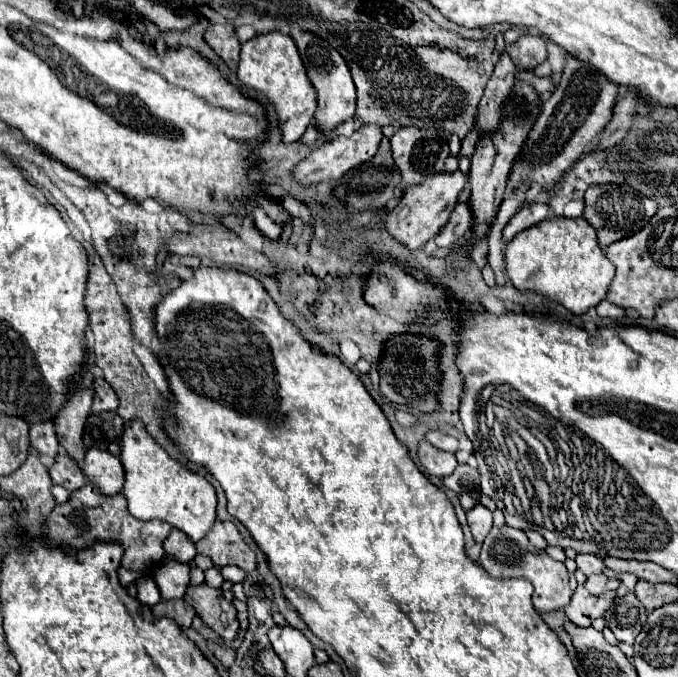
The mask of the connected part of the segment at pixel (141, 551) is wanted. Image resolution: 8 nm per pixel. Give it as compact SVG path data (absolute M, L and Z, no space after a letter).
M86 484L84 488L76 490L66 504L58 504L52 510L52 514L48 516L44 534L52 536L54 544L58 544L58 546L70 546L70 548L78 548L78 550L92 546L96 540L122 542L122 546L124 546L124 556L122 556L124 568L148 574L164 558L162 544L164 544L166 536L170 534L170 524L160 522L160 520L142 522L128 512L124 494L106 496L98 490L98 486Z

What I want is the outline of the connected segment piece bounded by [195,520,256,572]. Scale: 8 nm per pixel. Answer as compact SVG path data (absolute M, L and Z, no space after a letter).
M216 520L210 532L195 546L198 553L212 558L216 568L238 566L246 572L256 570L256 556L232 522Z

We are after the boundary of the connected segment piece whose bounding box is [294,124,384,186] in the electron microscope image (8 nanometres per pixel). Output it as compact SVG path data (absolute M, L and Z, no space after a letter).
M366 124L366 126L358 128L350 138L336 136L330 142L326 142L324 146L316 148L306 160L302 160L294 168L294 180L300 182L300 184L304 184L304 186L318 184L318 182L330 182L330 184L334 184L344 172L348 172L354 166L360 166L360 164L368 162L370 158L374 158L376 152L378 152L378 146L380 146L380 140L382 138L384 138L382 136L382 130L376 124Z

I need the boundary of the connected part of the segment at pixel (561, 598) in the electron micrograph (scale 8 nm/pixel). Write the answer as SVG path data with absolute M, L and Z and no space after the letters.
M510 526L496 528L488 532L482 554L480 554L480 566L494 578L528 578L534 586L534 608L536 612L550 612L550 610L562 610L572 596L572 590L568 588L568 570L562 562L552 560L544 550L534 548L524 530L516 530Z

